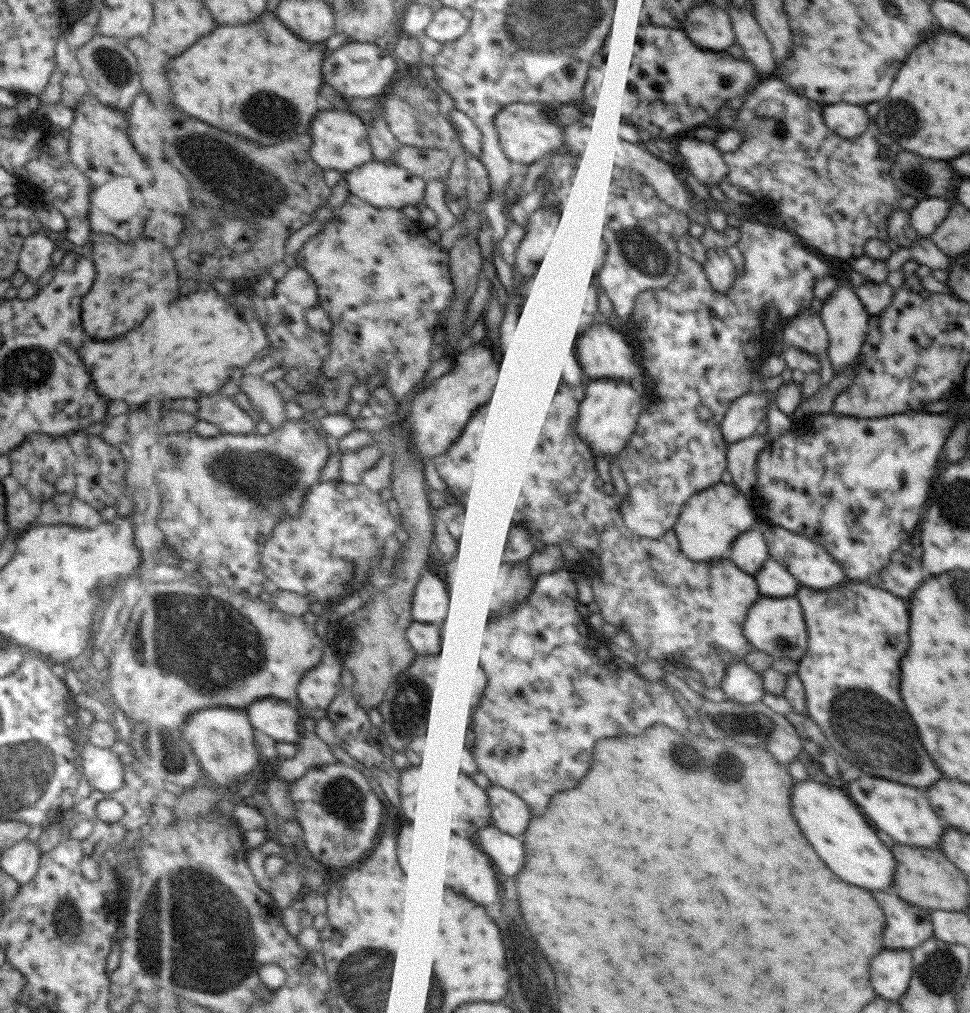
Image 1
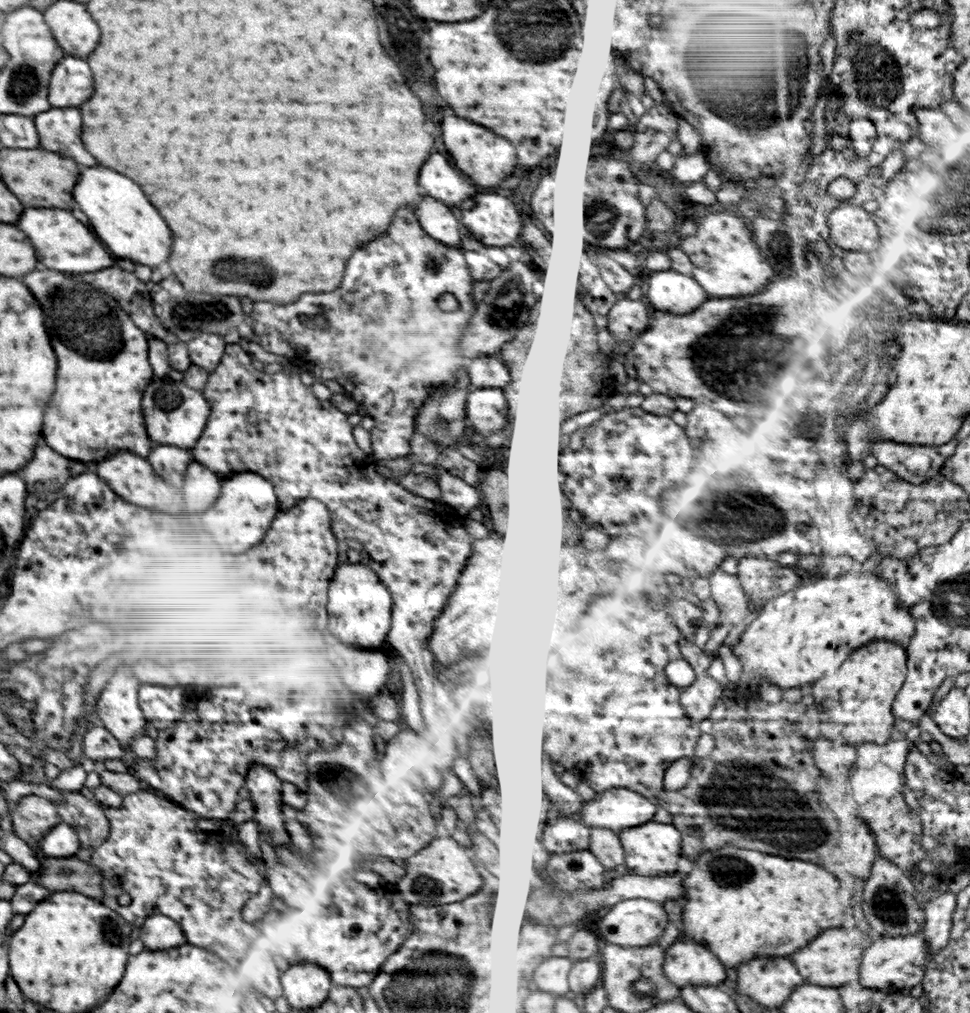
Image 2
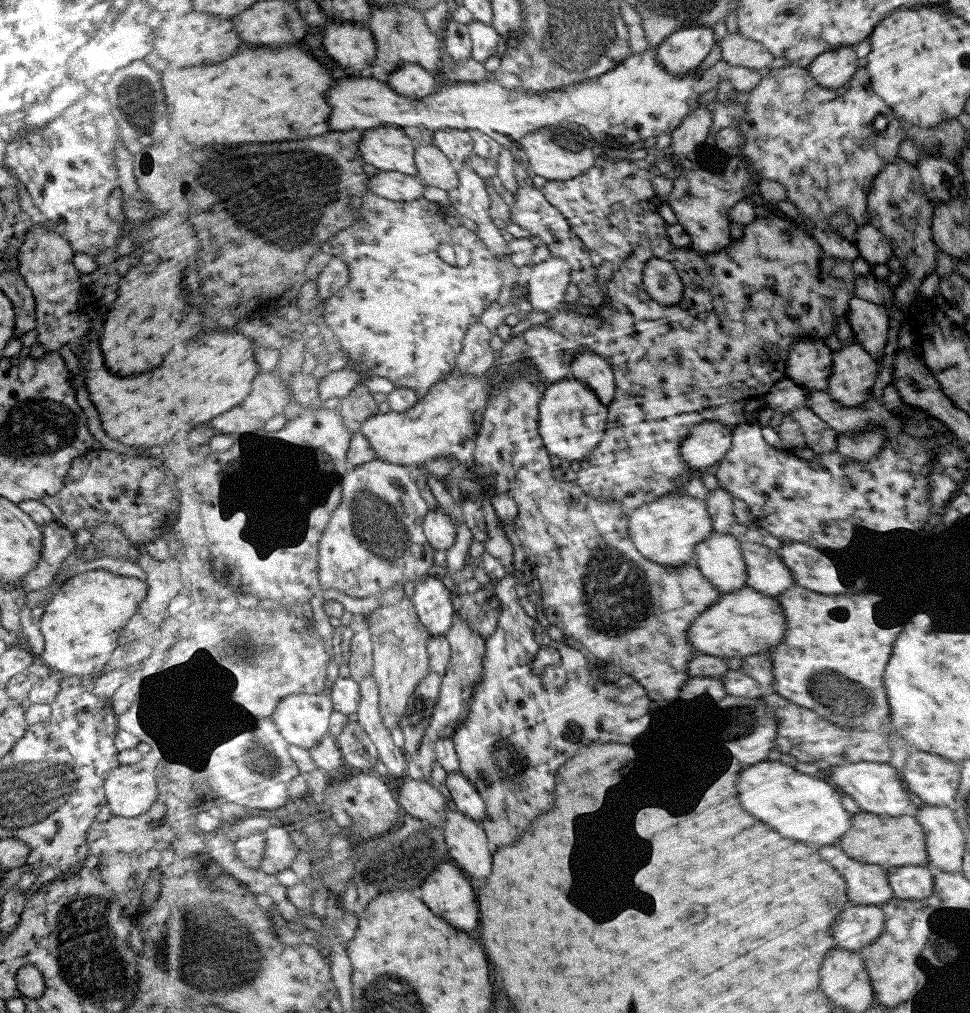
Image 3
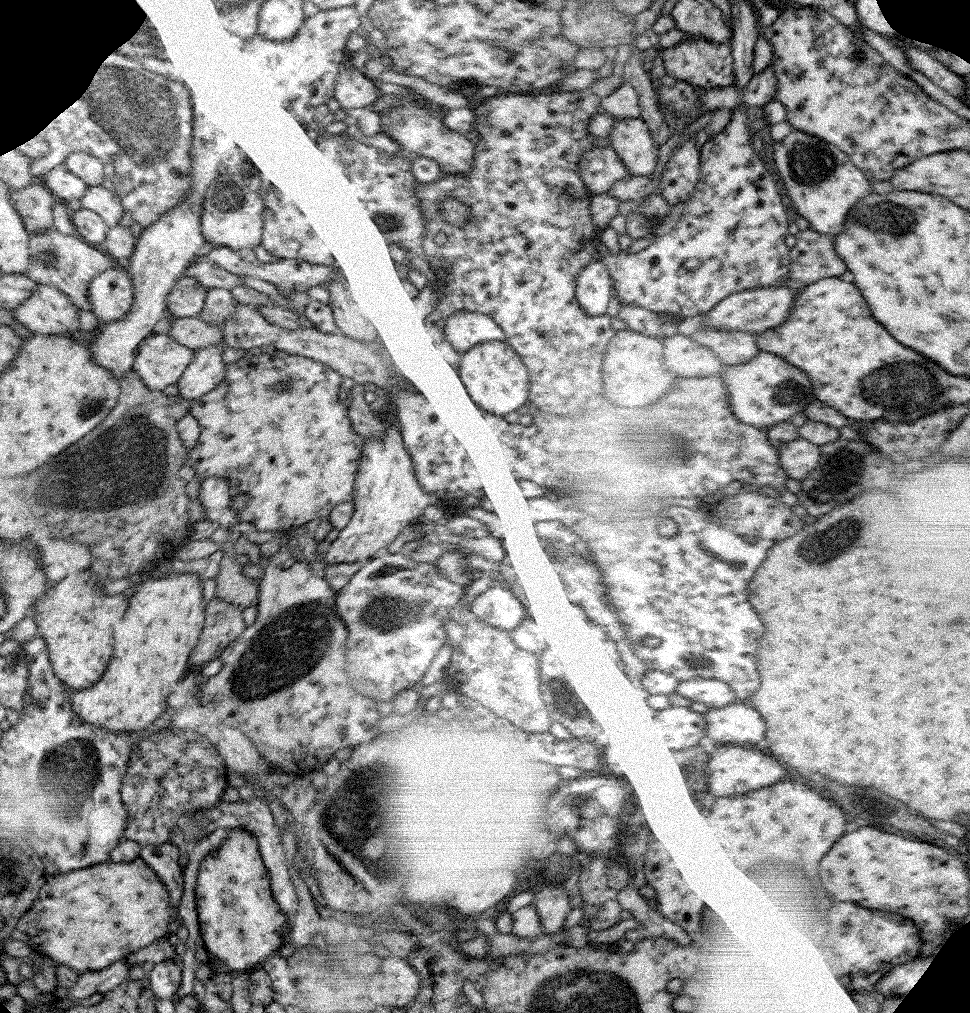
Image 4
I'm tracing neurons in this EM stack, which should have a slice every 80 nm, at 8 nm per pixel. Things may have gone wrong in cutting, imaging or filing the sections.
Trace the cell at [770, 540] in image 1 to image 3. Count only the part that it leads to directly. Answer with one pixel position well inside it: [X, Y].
[823, 573]

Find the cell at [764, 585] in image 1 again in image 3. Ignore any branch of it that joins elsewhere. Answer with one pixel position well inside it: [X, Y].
[771, 578]

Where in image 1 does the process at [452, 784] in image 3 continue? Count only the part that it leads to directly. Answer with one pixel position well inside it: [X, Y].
[512, 814]

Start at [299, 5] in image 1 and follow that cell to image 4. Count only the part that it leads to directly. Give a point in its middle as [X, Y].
[52, 310]

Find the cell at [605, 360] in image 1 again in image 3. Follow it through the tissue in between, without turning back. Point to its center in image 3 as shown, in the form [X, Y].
[591, 370]

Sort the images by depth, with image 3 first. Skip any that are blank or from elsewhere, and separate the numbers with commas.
3, 4, 2, 1

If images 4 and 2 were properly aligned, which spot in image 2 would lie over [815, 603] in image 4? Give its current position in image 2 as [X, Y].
[298, 232]

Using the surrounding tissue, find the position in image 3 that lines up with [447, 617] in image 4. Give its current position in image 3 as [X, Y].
[402, 571]

